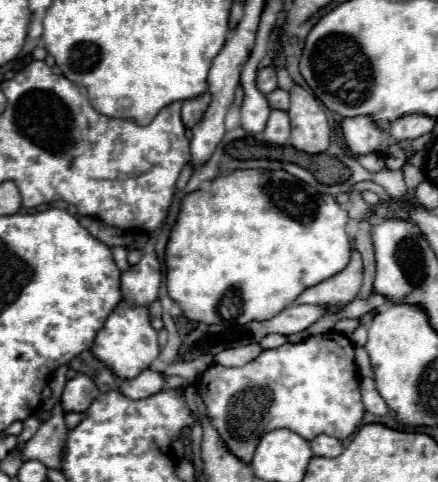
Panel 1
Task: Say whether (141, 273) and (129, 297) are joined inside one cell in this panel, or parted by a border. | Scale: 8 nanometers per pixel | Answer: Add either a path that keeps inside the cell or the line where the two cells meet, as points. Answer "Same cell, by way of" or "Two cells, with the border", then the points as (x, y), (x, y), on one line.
Same cell, by way of (137, 285)

